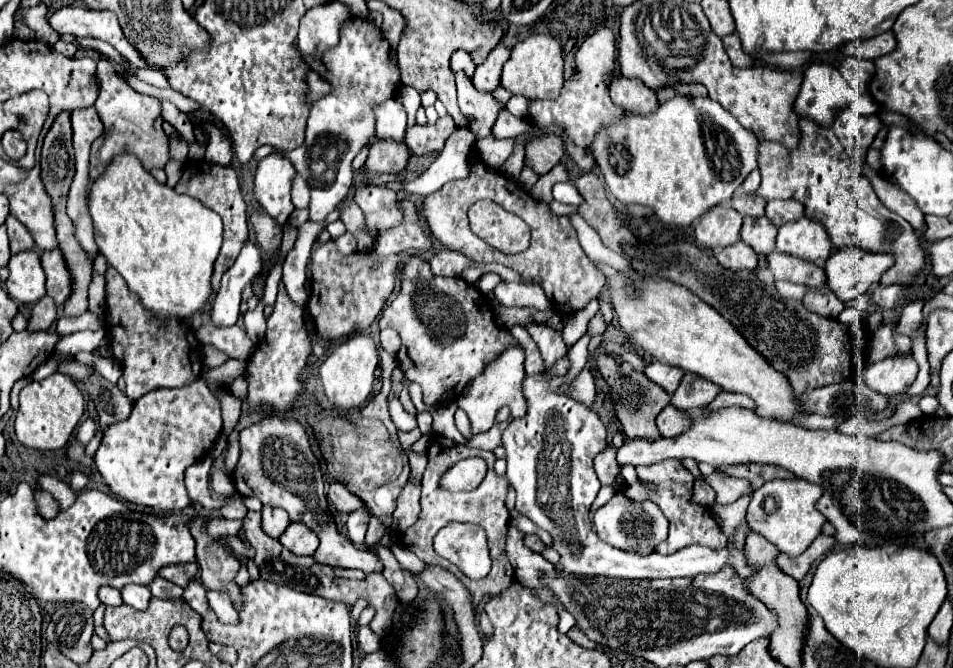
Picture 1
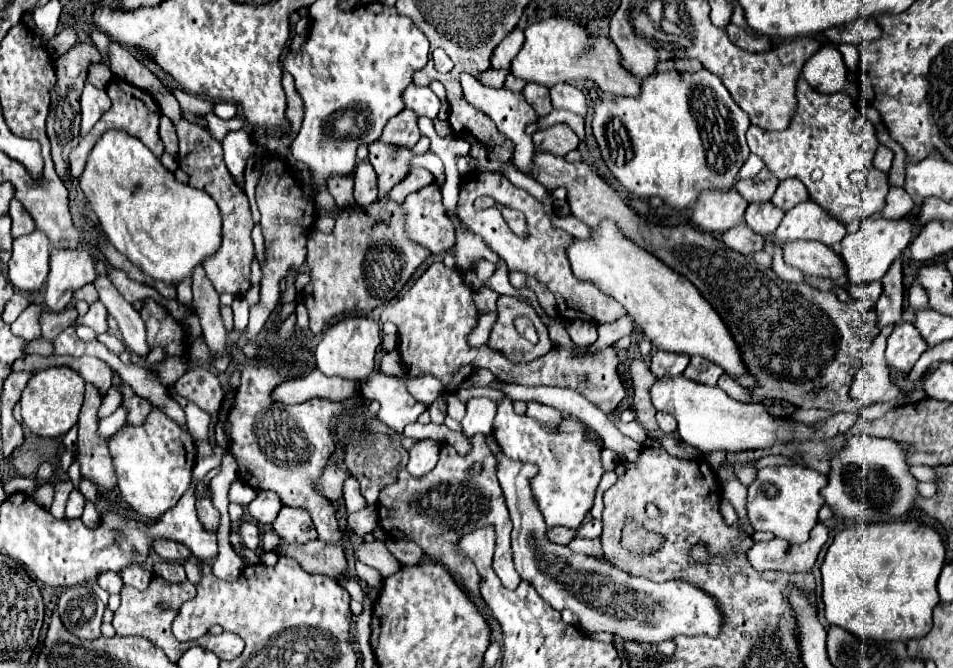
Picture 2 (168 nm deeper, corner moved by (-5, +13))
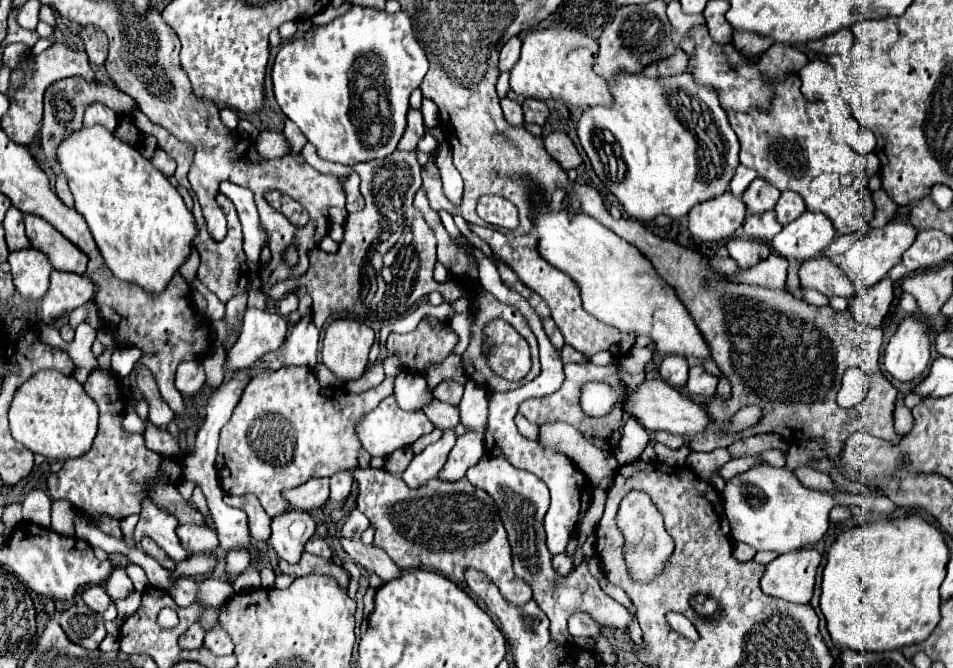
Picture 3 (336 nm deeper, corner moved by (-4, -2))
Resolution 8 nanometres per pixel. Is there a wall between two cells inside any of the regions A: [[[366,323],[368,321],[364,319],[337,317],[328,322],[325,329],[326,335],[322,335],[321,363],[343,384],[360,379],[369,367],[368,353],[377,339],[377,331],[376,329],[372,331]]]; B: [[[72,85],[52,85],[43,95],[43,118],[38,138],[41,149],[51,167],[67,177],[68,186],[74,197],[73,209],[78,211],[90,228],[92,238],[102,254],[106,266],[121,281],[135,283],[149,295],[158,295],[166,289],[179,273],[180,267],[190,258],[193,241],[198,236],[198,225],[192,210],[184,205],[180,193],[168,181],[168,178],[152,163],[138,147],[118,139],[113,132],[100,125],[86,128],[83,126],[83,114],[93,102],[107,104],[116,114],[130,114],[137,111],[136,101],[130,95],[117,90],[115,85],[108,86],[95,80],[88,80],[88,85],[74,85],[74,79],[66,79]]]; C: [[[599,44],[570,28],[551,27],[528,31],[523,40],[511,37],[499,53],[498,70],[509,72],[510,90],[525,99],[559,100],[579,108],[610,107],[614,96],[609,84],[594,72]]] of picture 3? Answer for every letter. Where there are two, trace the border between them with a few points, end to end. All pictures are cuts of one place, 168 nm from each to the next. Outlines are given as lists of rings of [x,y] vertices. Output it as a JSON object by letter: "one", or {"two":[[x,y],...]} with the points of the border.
{"A":"one","B":{"two":[[83,126],[70,134],[57,147],[56,167]]},"C":{"two":[[523,40],[519,58],[509,72]]}}

